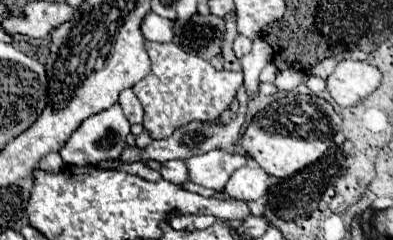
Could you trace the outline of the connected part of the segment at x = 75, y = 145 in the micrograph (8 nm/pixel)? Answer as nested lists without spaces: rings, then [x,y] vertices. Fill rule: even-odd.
[[[116,103],[106,111],[100,111],[92,117],[88,117],[72,135],[70,139],[64,143],[64,147],[60,149],[60,157],[66,165],[98,165],[100,161],[106,159],[116,159],[120,155],[120,151],[126,145],[126,137],[130,133],[130,123],[122,113],[122,107]],[[100,141],[100,143],[98,143]]]

